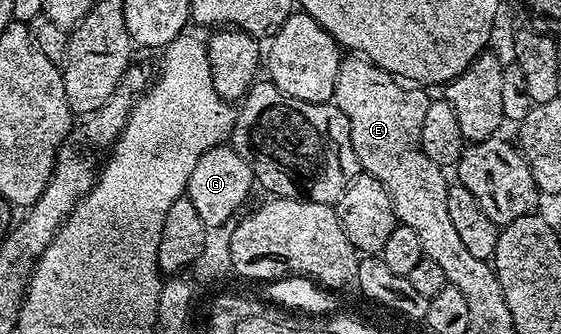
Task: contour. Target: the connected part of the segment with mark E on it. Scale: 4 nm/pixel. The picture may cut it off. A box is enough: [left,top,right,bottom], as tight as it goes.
[333,54,499,290]

